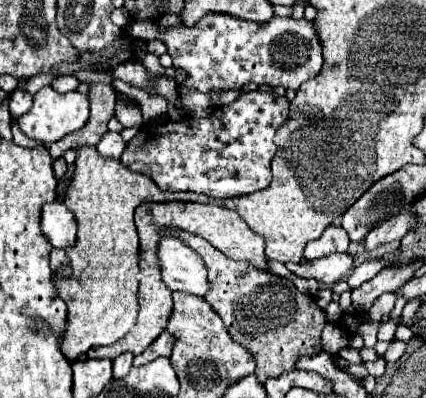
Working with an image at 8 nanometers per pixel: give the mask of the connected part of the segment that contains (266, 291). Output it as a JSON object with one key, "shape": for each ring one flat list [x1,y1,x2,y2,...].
{"shape":[[163,228,163,232,187,242,203,256,211,282,211,290,205,300,209,300,209,304,221,316,233,340,243,344,255,356,255,376,259,382,293,370,301,356,315,356,321,352,321,332,327,324,327,316,317,306,315,298,301,294,291,280,227,258,201,236,193,236,189,232,169,232,169,228]]}

